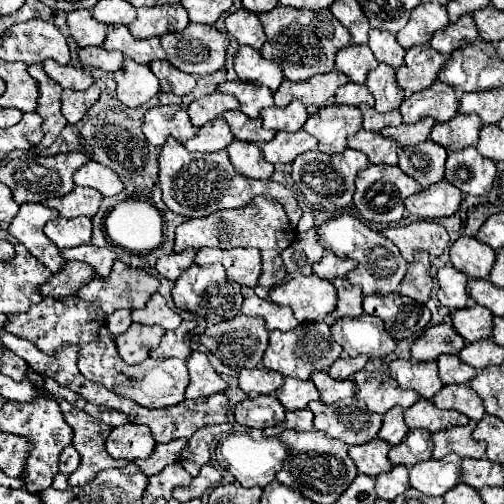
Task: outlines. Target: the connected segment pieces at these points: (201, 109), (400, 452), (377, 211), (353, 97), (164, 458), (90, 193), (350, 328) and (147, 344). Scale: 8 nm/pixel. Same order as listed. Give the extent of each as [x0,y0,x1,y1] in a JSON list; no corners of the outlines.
[[187,92,239,126],[389,428,431,466],[353,164,421,224],[335,82,373,106],[133,440,187,476],[45,186,103,218],[331,314,395,358],[115,324,163,364]]

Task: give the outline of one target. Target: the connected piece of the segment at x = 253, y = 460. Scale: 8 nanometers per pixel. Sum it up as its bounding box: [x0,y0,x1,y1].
[217,432,287,488]

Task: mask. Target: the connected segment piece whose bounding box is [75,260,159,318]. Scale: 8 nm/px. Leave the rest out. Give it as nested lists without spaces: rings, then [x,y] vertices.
[[[117,260],[113,264],[111,274],[107,278],[101,278],[101,276],[91,278],[87,284],[83,284],[75,292],[75,296],[85,300],[85,302],[89,302],[89,304],[93,304],[93,306],[97,306],[101,310],[101,316],[107,318],[117,308],[129,308],[129,310],[131,308],[145,308],[147,300],[157,292],[157,288],[159,288],[159,280],[157,278],[153,278],[151,274],[147,274],[141,268],[131,268],[131,266],[123,264],[121,260]]]

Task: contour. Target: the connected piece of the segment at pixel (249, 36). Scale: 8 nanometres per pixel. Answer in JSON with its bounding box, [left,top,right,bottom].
[225,8,265,50]

